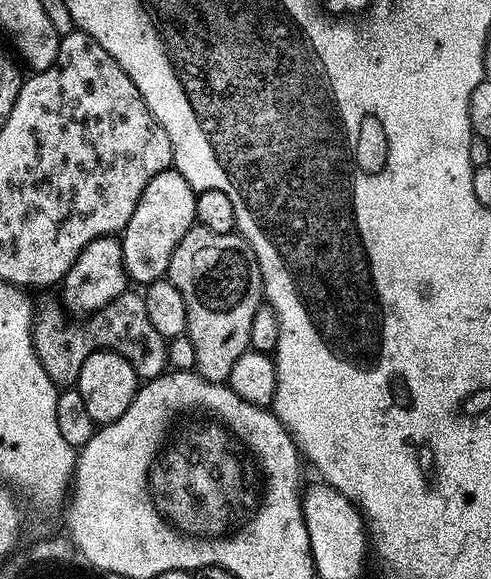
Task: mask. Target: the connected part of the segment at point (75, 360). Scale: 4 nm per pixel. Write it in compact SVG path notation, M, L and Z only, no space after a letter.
M132 292L118 294L102 315L89 316L92 318L81 325L76 321L68 321L67 315L60 310L59 300L44 301L38 305L32 322L32 346L36 348L36 357L42 363L46 375L50 375L56 386L75 386L82 363L86 363L89 355L97 351L120 353L132 364L140 379L151 379L165 372L169 364L169 342L158 335L158 331L154 331L150 315L146 315L143 296L139 292Z

